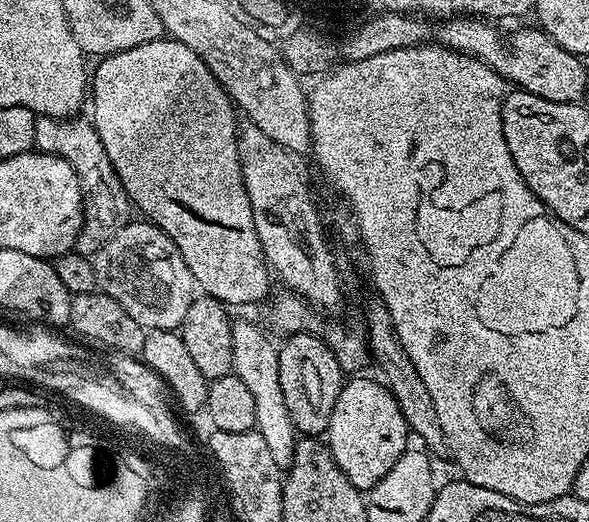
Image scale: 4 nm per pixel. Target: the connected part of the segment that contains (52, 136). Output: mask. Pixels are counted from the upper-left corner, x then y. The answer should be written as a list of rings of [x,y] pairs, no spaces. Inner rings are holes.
[[[84,115],[37,117],[32,144],[39,152],[66,159],[66,163],[74,167],[84,200],[84,222],[78,231],[75,252],[95,258],[96,253],[102,251],[102,247],[106,247],[106,243],[110,243],[110,239],[114,239],[114,235],[118,235],[118,231],[128,225],[134,213],[126,187],[122,187],[118,171],[114,171],[114,163],[110,163],[110,155],[106,155],[102,139],[98,139],[98,131]]]

